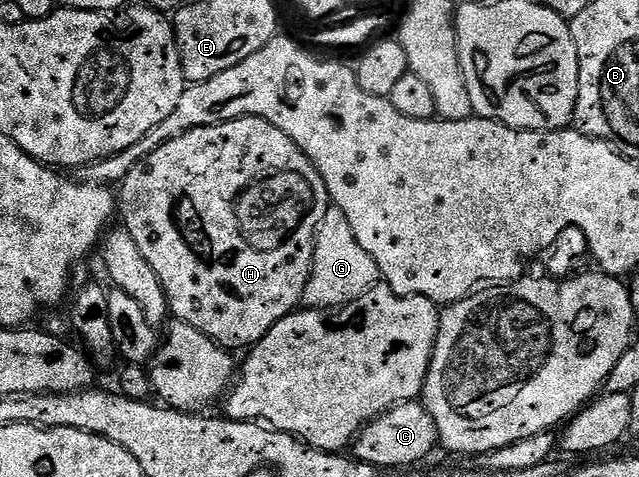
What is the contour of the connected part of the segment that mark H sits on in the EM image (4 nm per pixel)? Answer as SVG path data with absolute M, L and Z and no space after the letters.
M241 116L235 120L229 120L216 126L204 126L191 132L180 134L180 138L172 138L164 142L148 158L138 160L132 170L120 181L120 187L116 192L116 208L120 213L121 223L128 234L132 234L132 242L140 246L140 254L148 261L148 266L156 270L156 278L160 278L160 286L164 286L166 301L170 307L170 316L174 320L188 322L188 326L196 326L206 336L217 340L223 348L235 350L234 348L249 349L258 343L291 312L302 304L302 295L308 284L312 262L314 261L314 240L318 236L318 228L324 222L324 214L332 207L330 195L310 159L301 152L272 122L268 122L259 116Z

